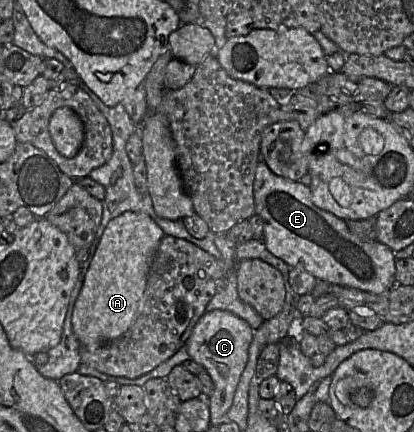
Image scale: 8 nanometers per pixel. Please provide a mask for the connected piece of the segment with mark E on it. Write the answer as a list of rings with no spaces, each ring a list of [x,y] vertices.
[[[259,161],[253,193],[255,212],[264,221],[263,241],[290,267],[305,270],[319,281],[378,295],[397,285],[394,251],[381,242],[360,239],[350,232],[346,221],[315,206],[309,186],[277,176]]]

